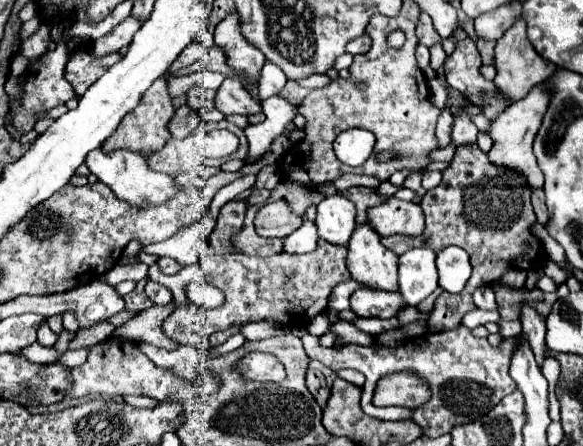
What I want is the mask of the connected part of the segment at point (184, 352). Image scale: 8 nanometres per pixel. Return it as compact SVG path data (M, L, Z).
M138 343L138 349L150 357L150 361L154 361L156 365L164 367L164 369L172 369L174 373L186 377L186 381L194 381L198 377L198 371L194 367L194 363L198 363L198 359L204 359L206 353L210 351L208 343L200 343L200 345L180 345L174 351L168 349L160 349L156 345L150 343Z

